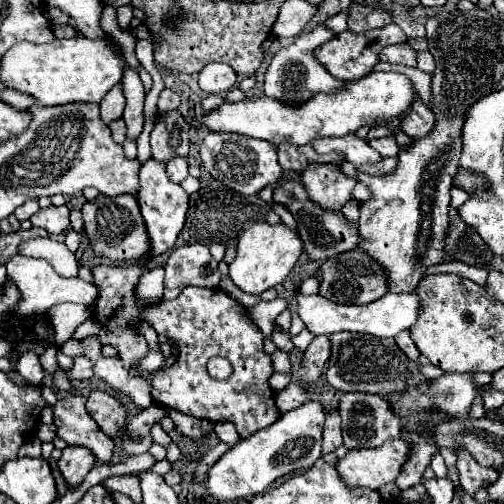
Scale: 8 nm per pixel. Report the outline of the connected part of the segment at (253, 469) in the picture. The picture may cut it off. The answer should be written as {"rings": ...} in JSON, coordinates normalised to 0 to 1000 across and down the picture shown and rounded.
{"rings":[[[607,794],[583,813],[571,813],[540,845],[528,845],[488,873],[472,873],[413,937],[413,980],[433,996],[496,992],[504,980],[524,976],[548,948],[583,933],[607,933],[635,909],[639,849],[647,813],[635,798]]]}

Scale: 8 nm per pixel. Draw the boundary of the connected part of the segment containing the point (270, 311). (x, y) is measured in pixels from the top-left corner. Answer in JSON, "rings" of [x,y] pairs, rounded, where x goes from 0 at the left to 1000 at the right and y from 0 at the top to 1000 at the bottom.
{"rings":[[[548,591],[540,599],[516,599],[508,607],[500,607],[492,619],[496,619],[496,631],[504,635],[504,643],[512,643],[512,651],[520,655],[524,663],[524,694],[528,702],[544,702],[548,698],[548,683],[540,679],[540,655],[544,655],[544,635],[548,627],[567,615],[567,599],[560,591]]]}

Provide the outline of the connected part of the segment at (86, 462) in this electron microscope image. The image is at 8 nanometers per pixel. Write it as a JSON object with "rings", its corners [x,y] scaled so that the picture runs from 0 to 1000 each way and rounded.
{"rings":[[[131,885],[123,893],[123,909],[115,913],[115,929],[139,968],[151,968],[167,956],[171,940],[183,933],[190,909],[179,901],[179,893],[159,885]]]}

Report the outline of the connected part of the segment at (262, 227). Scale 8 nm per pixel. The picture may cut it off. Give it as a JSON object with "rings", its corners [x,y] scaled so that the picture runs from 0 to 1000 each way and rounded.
{"rings":[[[512,440],[496,448],[476,472],[468,488],[468,512],[456,520],[456,552],[460,560],[488,583],[520,583],[563,560],[563,552],[583,532],[587,516],[599,500],[599,476],[583,456],[563,444],[532,444]]]}

